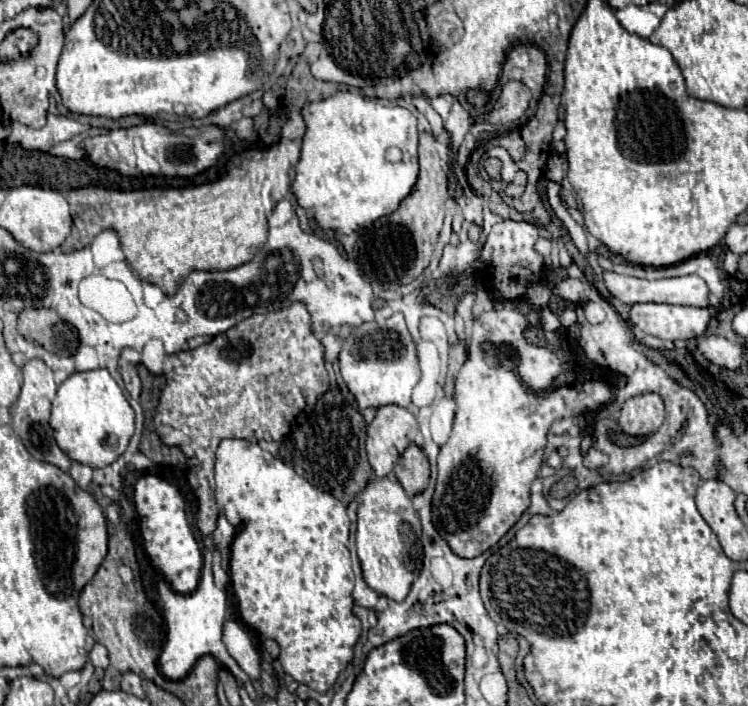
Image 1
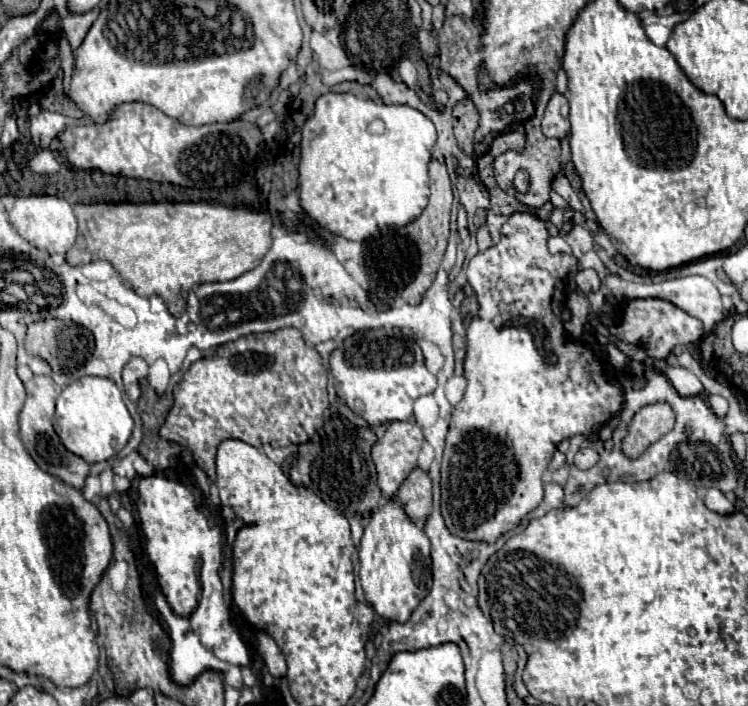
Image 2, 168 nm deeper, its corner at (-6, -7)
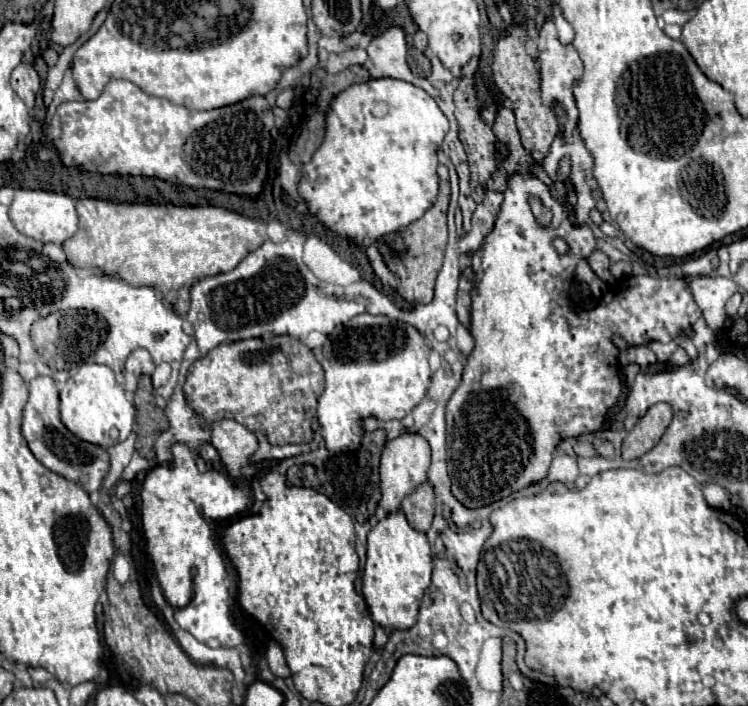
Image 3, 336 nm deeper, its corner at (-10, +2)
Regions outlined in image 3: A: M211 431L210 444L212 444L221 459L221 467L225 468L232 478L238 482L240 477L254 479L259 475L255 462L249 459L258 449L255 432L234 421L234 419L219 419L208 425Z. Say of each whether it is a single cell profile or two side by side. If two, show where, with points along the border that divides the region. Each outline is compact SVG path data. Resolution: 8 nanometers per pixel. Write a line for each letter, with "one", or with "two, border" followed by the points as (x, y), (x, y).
A: one

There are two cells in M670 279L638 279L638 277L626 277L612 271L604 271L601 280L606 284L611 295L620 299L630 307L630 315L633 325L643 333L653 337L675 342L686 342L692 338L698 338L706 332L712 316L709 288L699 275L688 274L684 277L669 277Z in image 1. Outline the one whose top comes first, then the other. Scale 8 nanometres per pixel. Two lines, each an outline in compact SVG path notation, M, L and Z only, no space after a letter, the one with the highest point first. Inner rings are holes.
M604 271L601 280L606 284L607 290L611 295L620 299L626 305L635 305L635 303L665 303L669 305L691 306L695 308L710 308L708 298L711 299L709 288L699 275L688 274L684 277L669 277L670 279L656 279L656 281L648 281L648 279L638 279L638 277L626 277L626 275L618 275L612 271Z
M635 303L630 307L630 315L633 325L643 333L672 342L686 342L706 332L712 309L665 303Z

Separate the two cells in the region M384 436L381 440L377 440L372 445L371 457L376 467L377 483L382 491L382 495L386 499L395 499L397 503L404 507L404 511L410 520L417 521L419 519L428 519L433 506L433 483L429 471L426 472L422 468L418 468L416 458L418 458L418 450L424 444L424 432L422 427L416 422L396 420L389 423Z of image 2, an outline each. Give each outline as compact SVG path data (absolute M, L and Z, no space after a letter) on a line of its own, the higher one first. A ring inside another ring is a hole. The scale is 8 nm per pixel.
M396 420L389 423L384 436L372 445L371 457L376 467L377 483L386 499L395 499L395 494L410 472L417 468L418 450L424 444L424 432L416 422Z
M414 468L395 494L410 520L428 519L433 506L433 483L429 471Z

